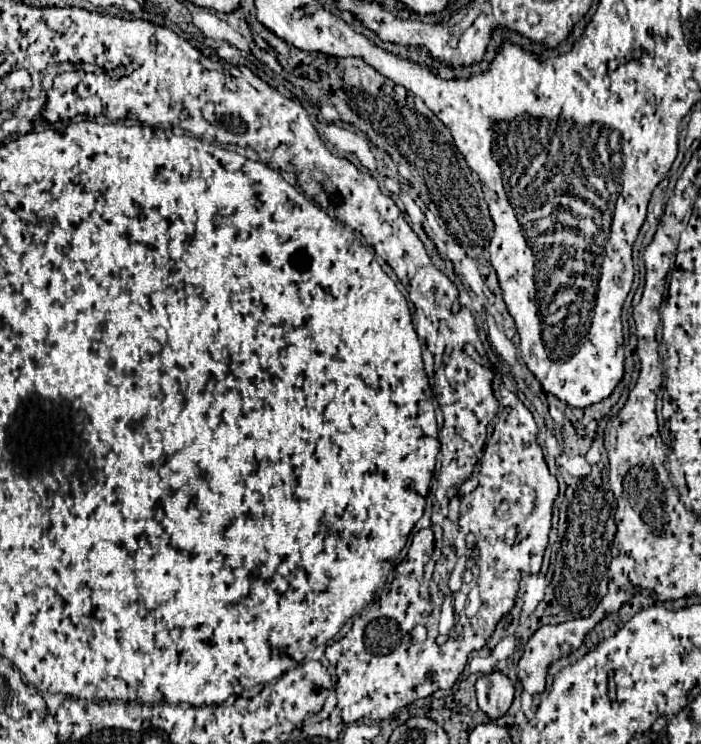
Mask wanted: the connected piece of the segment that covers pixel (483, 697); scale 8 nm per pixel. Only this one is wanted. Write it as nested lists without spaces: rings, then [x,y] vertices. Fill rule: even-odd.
[[[492,671],[488,675],[482,675],[476,681],[476,697],[478,697],[478,707],[490,719],[498,719],[512,705],[514,685],[510,683],[510,679],[504,673]]]

